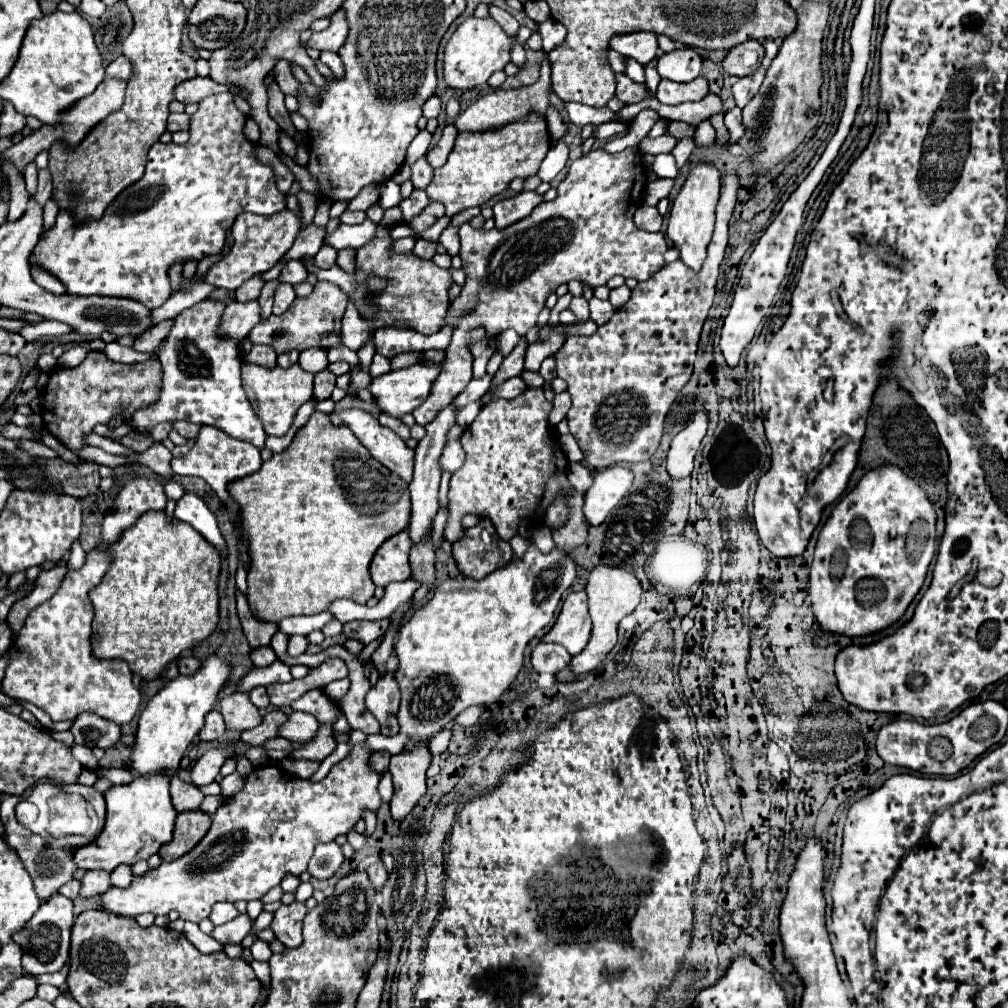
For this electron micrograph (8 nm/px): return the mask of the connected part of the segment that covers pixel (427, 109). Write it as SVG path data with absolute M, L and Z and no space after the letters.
M433 94L433 96L423 104L423 116L427 119L437 118L439 112L441 112L441 98Z

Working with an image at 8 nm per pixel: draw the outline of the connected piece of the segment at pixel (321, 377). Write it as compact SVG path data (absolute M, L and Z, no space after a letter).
M329 370L315 374L315 398L317 400L331 398L333 390L335 390L335 376Z

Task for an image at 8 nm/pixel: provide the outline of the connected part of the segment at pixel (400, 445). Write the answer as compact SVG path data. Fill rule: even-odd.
M359 408L333 410L331 422L337 426L347 426L359 438L359 442L369 450L369 454L387 466L391 472L399 474L405 482L413 478L413 450L405 446L405 442L381 426L375 416Z

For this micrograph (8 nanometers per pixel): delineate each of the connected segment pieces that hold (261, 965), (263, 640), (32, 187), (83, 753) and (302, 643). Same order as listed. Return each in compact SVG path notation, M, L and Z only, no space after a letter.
M253 960L253 962L251 962L251 968L255 970L257 978L259 978L265 986L269 986L269 964L267 964L267 962L257 962L257 960Z
M237 590L237 612L239 612L239 620L245 632L245 638L251 646L251 650L261 648L261 646L269 646L273 634L279 630L275 622L257 622L255 616L251 614L249 602L247 598Z
M35 164L27 166L27 170L25 170L25 184L27 184L27 192L31 196L37 190L37 168L35 168Z
M73 746L73 756L87 768L87 770L99 770L101 764L99 760L93 756L93 752L87 748L87 746Z
M291 636L291 638L289 638L289 648L287 648L289 656L299 656L299 654L303 654L307 648L309 648L309 640L307 640L305 636Z

